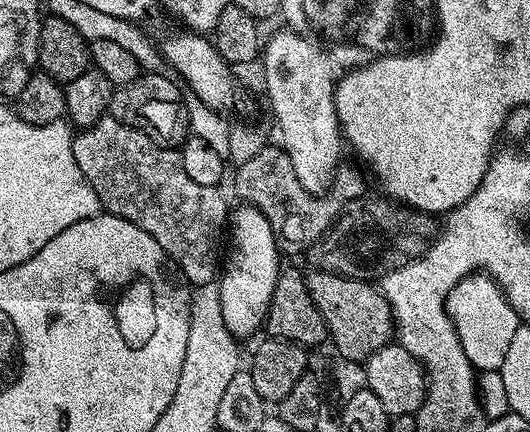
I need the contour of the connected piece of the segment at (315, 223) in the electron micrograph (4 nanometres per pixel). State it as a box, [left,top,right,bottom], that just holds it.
[234,146,366,252]

